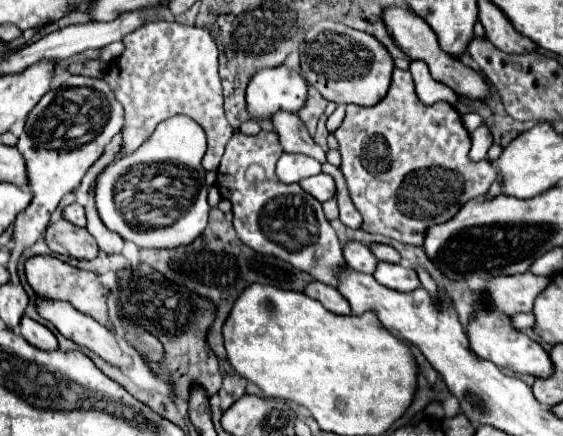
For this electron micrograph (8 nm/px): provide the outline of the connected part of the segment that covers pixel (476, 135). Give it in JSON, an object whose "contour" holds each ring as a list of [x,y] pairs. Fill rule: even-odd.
{"contour":[[[483,124],[479,126],[473,134],[471,134],[471,140],[473,140],[473,148],[471,148],[471,160],[483,160],[487,156],[487,150],[491,148],[493,144],[493,136],[491,136],[491,130]]]}

